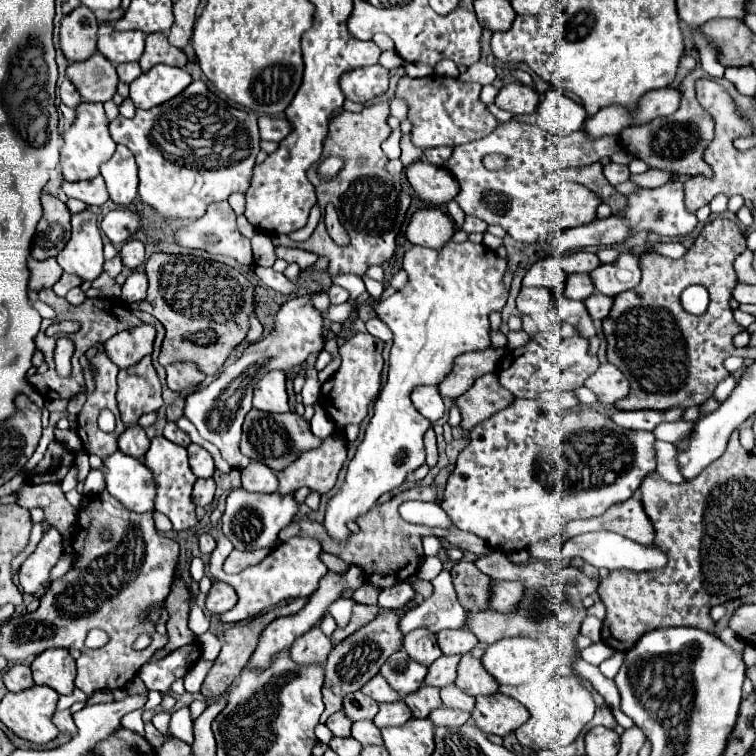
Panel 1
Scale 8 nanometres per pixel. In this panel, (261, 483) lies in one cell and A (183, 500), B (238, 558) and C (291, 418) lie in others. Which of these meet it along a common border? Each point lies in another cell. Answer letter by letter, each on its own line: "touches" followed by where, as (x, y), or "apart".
A: apart
B: apart
C: touches (264, 464)

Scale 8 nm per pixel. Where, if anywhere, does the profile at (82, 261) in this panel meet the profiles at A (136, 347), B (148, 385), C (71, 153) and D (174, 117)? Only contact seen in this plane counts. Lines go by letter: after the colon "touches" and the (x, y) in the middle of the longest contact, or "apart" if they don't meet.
A: apart
B: apart
C: apart
D: apart

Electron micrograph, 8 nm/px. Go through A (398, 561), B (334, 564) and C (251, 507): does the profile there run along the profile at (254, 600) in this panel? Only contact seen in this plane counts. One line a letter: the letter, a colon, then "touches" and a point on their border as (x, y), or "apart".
A: touches (305, 537)
B: touches (322, 561)
C: touches (230, 541)

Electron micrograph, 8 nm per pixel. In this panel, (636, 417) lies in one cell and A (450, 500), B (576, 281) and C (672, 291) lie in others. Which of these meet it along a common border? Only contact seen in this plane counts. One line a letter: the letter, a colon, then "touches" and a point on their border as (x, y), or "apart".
A: touches (628, 428)
B: apart
C: touches (650, 409)

